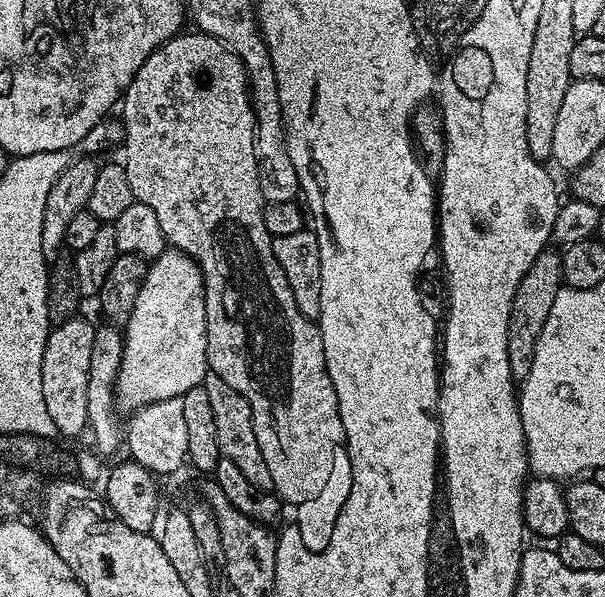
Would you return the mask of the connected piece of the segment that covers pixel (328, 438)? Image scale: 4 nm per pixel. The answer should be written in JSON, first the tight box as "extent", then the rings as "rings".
{"extent":[120,30,352,552],"rings":[[[186,30],[174,37],[167,44],[161,44],[146,59],[144,66],[136,70],[132,82],[126,87],[120,101],[120,119],[126,138],[126,160],[124,167],[128,174],[128,186],[132,186],[132,194],[137,203],[149,206],[160,221],[160,230],[166,236],[167,245],[188,254],[200,266],[204,294],[206,295],[206,367],[215,372],[236,394],[244,394],[252,406],[252,422],[256,430],[256,442],[260,442],[260,454],[264,454],[264,462],[268,462],[268,470],[272,473],[274,491],[287,505],[294,507],[293,523],[298,525],[302,545],[310,552],[325,552],[332,542],[332,530],[336,530],[336,518],[342,512],[344,502],[350,496],[352,474],[347,470],[346,435],[340,422],[336,390],[332,386],[332,378],[328,378],[328,366],[324,362],[324,342],[315,321],[300,314],[300,306],[296,306],[296,298],[292,298],[292,286],[288,286],[288,278],[284,278],[284,270],[280,270],[280,262],[276,262],[274,242],[270,231],[264,226],[264,201],[262,187],[258,177],[258,141],[254,122],[254,106],[250,99],[250,77],[246,75],[246,67],[241,58],[226,47],[221,40],[207,36],[205,32]]]}

